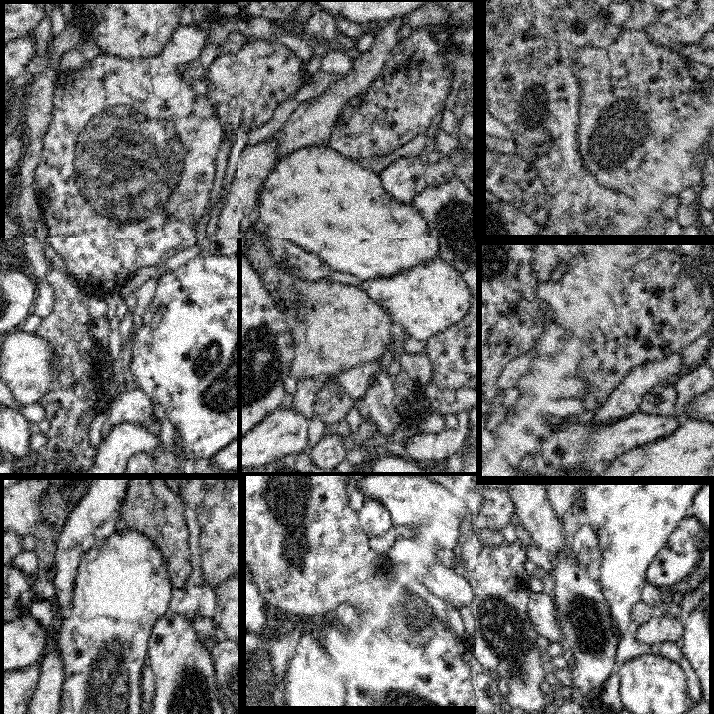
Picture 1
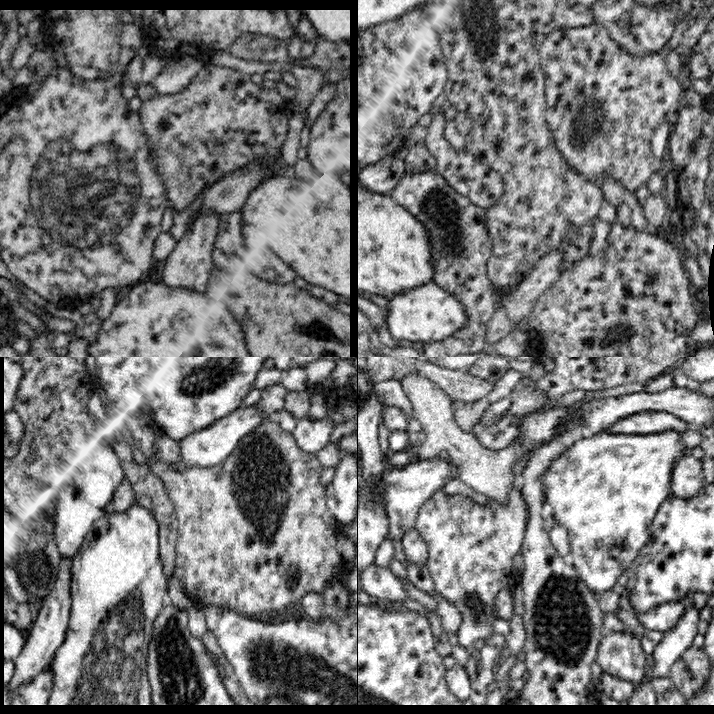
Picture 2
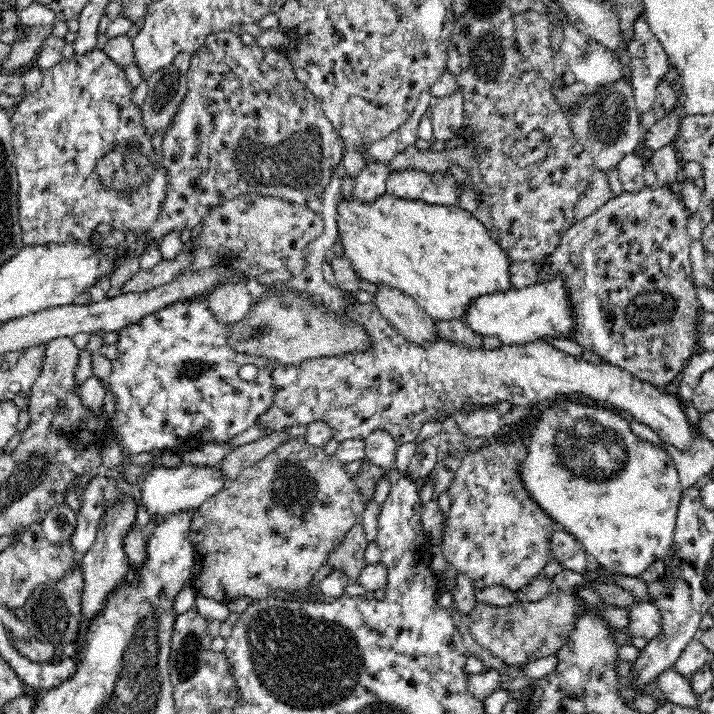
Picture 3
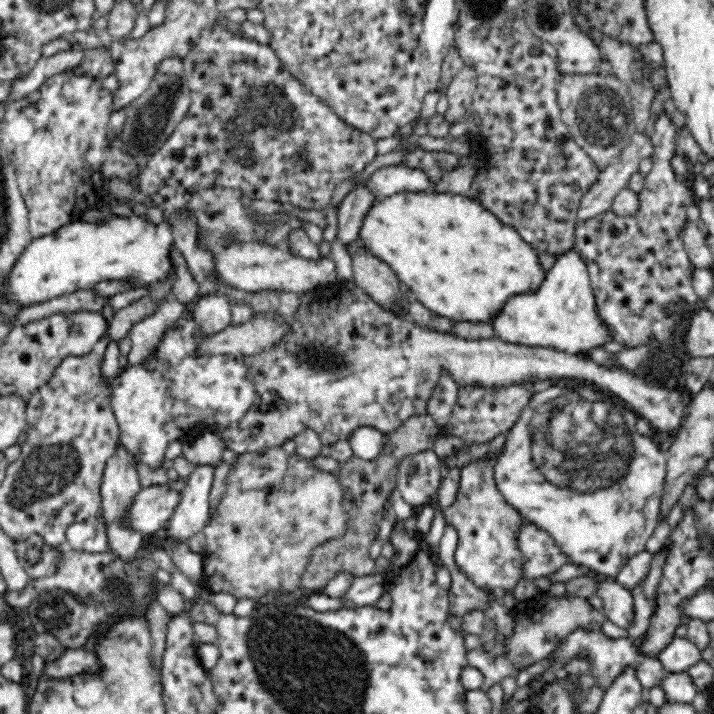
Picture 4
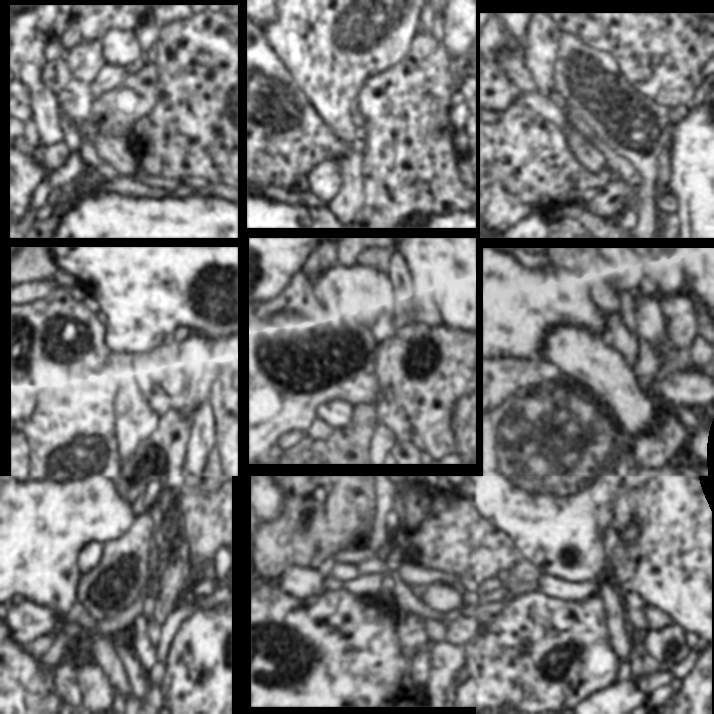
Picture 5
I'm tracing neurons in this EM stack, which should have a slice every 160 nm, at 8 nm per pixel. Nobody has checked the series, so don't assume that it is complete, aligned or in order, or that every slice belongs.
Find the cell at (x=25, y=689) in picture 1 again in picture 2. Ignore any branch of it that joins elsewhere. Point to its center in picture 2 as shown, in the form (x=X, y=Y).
(x=50, y=630)

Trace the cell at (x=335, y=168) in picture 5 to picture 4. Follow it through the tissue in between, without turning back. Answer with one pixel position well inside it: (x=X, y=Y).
(x=388, y=181)

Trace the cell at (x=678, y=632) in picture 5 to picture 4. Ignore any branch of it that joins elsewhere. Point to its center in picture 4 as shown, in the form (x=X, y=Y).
(x=681, y=655)

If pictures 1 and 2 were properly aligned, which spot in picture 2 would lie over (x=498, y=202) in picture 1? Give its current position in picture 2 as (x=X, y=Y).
(x=466, y=212)

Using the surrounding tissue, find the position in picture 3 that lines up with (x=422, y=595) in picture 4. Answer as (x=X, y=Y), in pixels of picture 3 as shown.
(x=414, y=585)

